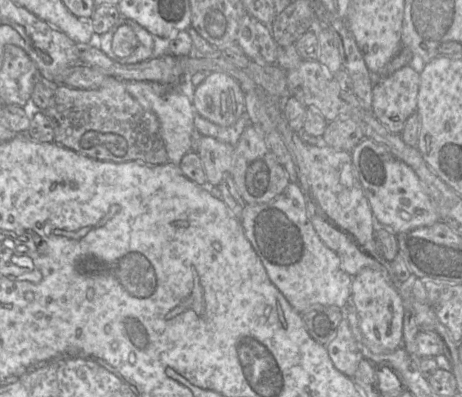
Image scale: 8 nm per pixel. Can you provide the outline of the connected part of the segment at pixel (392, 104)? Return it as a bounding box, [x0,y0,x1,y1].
[372,66,420,134]

